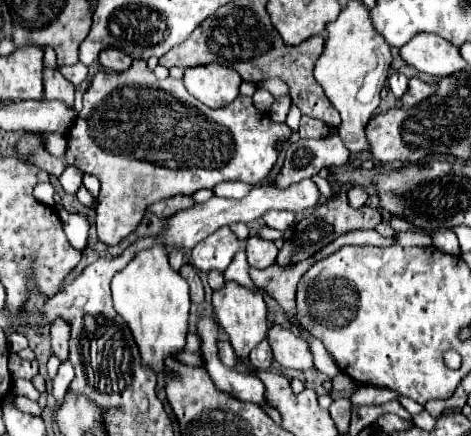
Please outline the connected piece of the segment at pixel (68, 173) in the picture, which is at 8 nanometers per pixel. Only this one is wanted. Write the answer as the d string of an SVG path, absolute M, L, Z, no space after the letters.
M67 167L59 180L64 191L75 195L82 184L83 173L75 167Z

